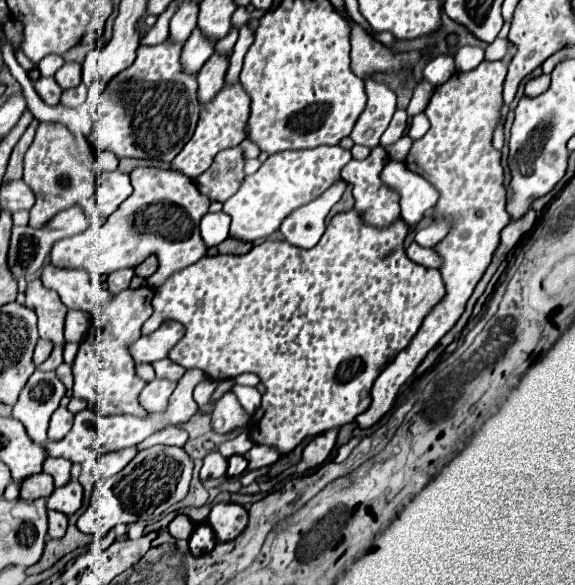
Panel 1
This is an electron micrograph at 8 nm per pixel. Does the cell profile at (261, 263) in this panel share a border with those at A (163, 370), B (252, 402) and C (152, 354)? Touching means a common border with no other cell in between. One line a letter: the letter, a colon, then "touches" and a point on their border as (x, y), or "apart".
A: touches (176, 363)
B: touches (259, 405)
C: touches (180, 338)

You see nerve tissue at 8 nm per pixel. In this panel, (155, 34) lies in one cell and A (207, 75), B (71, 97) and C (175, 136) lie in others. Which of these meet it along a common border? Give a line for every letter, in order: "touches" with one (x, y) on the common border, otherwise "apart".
A: apart
B: apart
C: touches (154, 44)

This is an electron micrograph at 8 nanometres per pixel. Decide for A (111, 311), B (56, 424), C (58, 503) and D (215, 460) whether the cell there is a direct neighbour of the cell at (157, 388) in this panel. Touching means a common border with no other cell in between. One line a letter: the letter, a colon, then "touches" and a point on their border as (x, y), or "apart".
A: touches (139, 401)
B: apart
C: apart
D: apart

